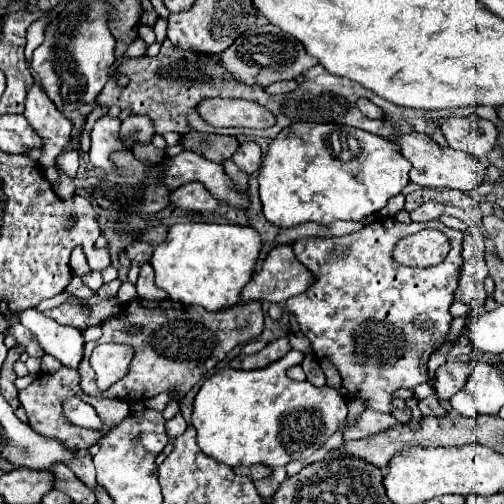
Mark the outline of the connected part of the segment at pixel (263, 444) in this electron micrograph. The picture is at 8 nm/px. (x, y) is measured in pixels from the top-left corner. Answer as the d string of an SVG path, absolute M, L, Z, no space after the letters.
M290 350L283 358L273 362L261 370L233 370L223 368L211 378L207 378L195 396L193 402L193 426L197 430L197 444L199 448L213 460L229 464L229 466L251 466L251 464L265 464L271 468L287 466L295 460L309 458L321 444L337 432L347 416L347 406L343 396L341 398L319 398L319 388L309 382L295 382L287 376L287 370L301 364L304 354L298 350Z

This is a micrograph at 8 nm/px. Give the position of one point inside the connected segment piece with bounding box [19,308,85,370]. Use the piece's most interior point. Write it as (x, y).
(65, 343)

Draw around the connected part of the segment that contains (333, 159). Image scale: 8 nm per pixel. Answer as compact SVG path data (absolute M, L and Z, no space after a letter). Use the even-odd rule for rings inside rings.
M297 122L271 142L263 158L259 172L263 214L279 228L293 228L303 222L363 220L379 212L389 198L407 186L409 170L411 164L401 156L395 142L359 128ZM339 140L347 140L347 148Z

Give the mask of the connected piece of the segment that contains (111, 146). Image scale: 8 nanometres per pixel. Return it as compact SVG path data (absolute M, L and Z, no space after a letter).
M105 114L95 122L95 126L89 134L89 138L91 138L89 160L95 168L99 168L103 172L113 172L115 166L109 156L117 150L125 150L123 142L119 140L119 126L121 126L119 118Z

